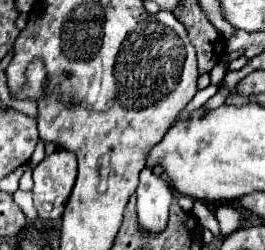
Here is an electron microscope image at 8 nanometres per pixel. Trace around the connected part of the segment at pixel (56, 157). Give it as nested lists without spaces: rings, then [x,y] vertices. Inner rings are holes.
[[[58,150],[46,156],[34,170],[34,206],[44,220],[56,220],[64,212],[64,204],[76,180],[76,156]]]

